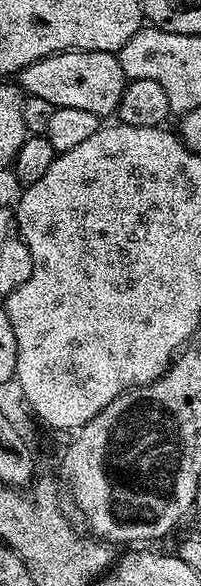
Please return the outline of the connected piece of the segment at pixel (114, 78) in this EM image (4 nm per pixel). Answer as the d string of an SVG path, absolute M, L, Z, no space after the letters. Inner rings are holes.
M67 51L52 53L24 67L20 74L20 85L29 96L48 99L56 109L77 107L92 111L100 119L117 114L120 95L124 95L127 77L121 70L117 56L104 51Z

